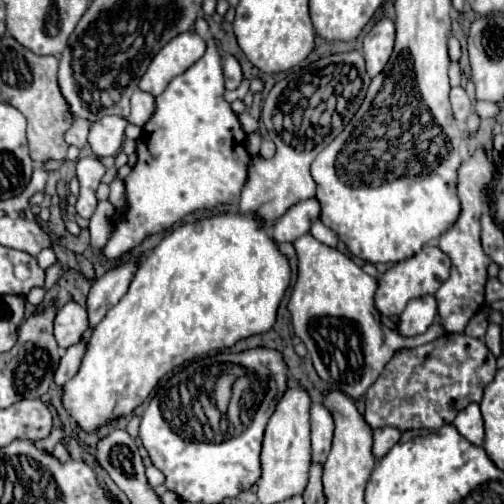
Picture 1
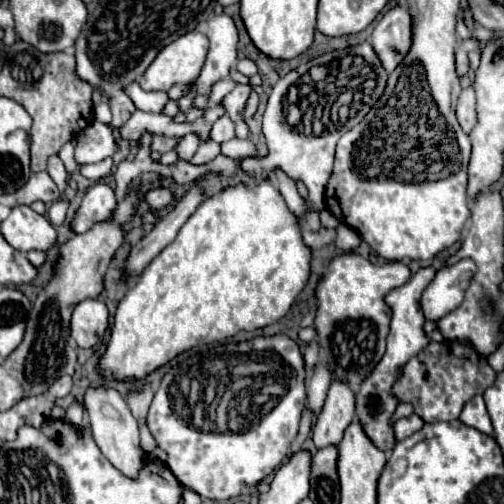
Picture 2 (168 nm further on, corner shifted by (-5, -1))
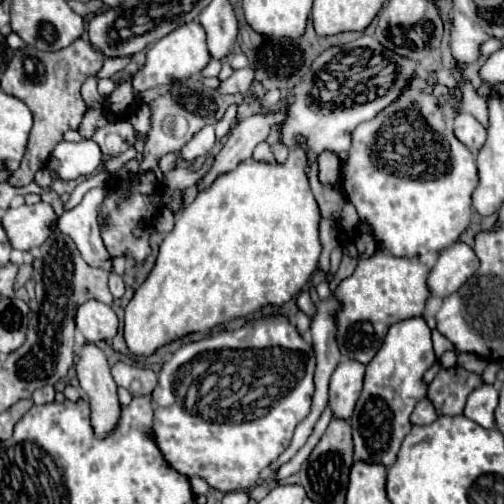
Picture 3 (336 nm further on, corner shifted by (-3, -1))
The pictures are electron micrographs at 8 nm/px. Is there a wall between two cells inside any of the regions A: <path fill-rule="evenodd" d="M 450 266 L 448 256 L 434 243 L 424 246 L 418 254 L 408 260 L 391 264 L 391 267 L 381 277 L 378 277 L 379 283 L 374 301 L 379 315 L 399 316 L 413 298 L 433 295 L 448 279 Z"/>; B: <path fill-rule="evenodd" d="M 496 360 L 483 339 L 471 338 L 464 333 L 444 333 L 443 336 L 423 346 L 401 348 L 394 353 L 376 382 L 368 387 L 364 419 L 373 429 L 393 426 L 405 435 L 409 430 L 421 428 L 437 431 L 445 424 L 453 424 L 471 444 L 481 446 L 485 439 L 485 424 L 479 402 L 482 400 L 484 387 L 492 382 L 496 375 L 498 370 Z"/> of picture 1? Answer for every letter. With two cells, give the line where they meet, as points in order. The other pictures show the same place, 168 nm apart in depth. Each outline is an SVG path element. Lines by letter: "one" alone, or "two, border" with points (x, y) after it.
A: one
B: two, border (478, 403), (475, 401), (468, 403), (455, 416), (452, 421), (453, 423)

